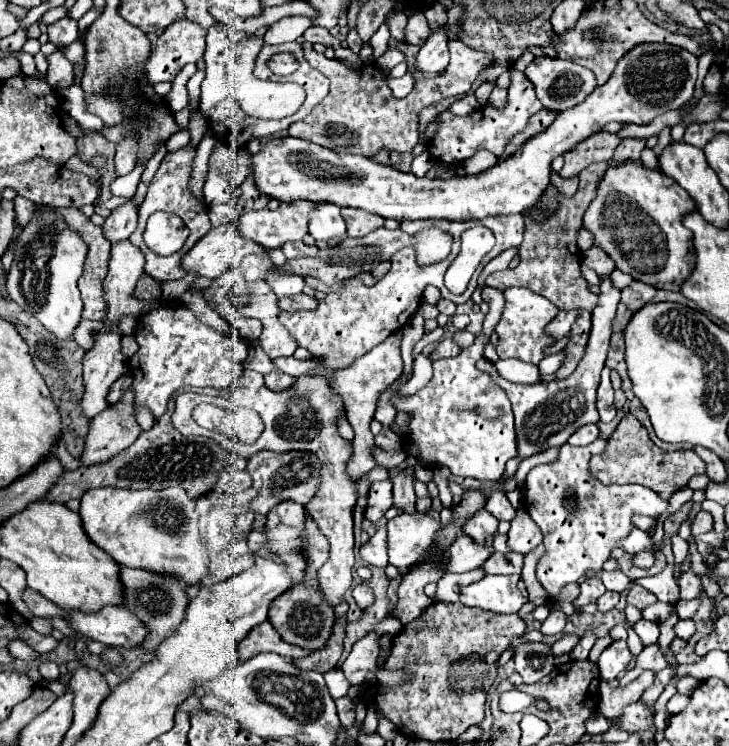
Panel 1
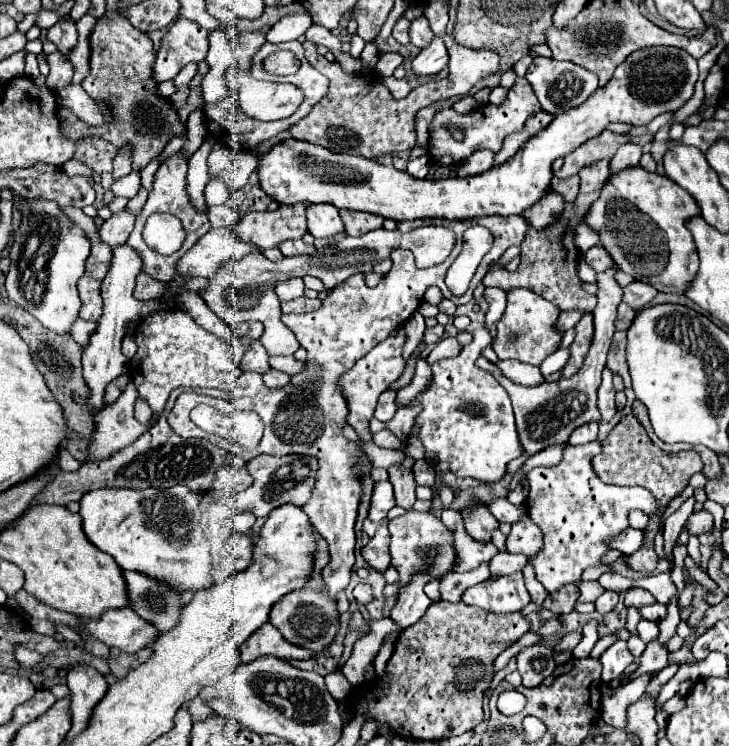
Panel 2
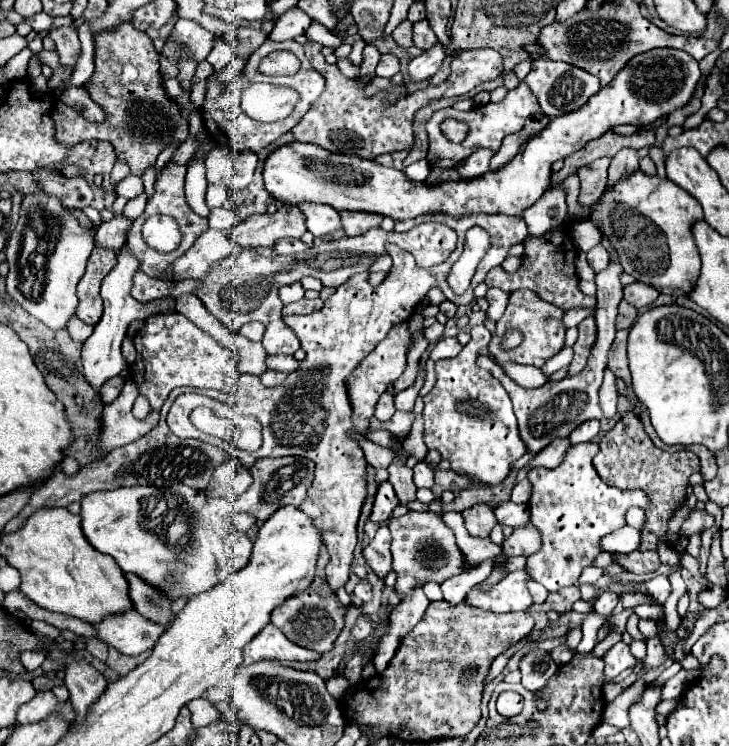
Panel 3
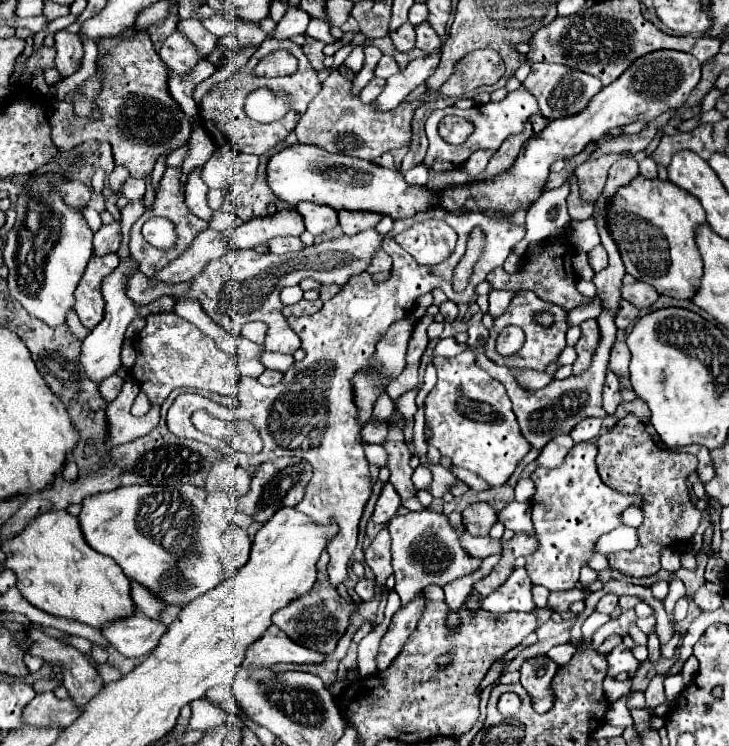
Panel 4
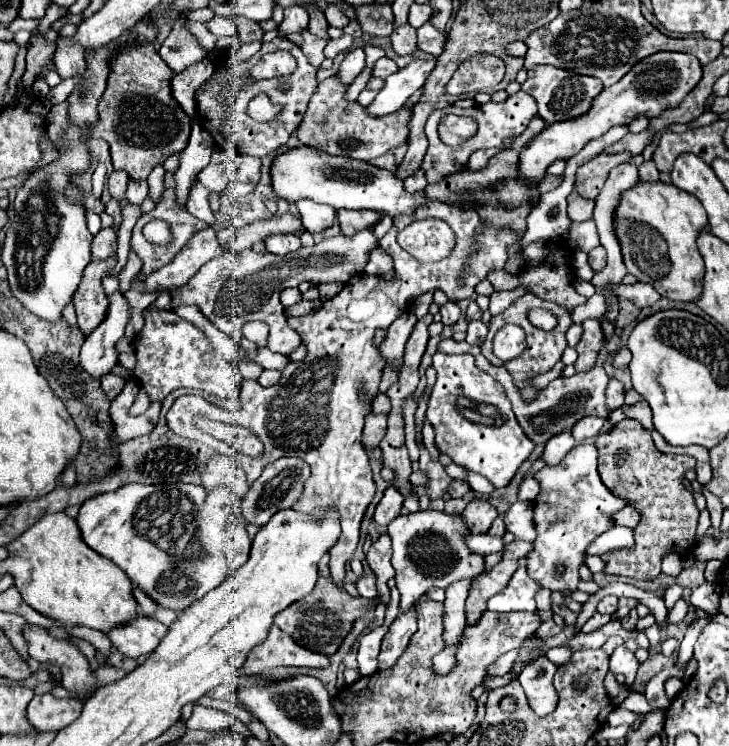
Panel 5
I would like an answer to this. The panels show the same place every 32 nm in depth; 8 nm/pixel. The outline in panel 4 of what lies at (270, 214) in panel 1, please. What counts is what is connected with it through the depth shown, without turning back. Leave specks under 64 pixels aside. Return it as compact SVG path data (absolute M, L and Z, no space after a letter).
M284 210L276 212L274 216L254 218L236 228L234 232L224 230L222 238L230 244L232 250L244 250L254 248L258 244L268 244L268 240L272 240L274 236L300 236L304 230L306 228L296 210Z

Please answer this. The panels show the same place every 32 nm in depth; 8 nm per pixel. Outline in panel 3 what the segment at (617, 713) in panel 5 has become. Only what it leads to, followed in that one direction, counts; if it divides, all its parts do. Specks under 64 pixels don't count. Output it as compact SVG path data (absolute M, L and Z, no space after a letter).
M636 682L632 688L628 688L626 692L622 692L616 700L608 702L608 704L606 704L606 712L604 712L604 716L602 716L602 722L612 724L612 726L616 726L616 728L626 728L626 726L628 726L628 720L626 720L626 718L628 718L628 708L630 708L630 704L634 702L634 698L640 696L642 692L644 692L642 684Z

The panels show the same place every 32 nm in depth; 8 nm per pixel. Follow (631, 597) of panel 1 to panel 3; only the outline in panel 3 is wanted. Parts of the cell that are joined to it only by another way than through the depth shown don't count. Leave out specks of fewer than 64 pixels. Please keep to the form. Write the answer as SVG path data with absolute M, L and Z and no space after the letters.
M624 594L624 596L620 596L620 600L622 600L624 608L634 608L638 604L648 604L650 596L644 596L644 594Z

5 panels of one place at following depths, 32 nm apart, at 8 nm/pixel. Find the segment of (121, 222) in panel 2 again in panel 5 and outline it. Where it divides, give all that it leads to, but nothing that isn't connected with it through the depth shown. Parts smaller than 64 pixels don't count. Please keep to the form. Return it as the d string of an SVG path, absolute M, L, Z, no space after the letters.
M102 228L98 236L94 236L92 242L92 260L106 260L116 254L116 230L114 228Z

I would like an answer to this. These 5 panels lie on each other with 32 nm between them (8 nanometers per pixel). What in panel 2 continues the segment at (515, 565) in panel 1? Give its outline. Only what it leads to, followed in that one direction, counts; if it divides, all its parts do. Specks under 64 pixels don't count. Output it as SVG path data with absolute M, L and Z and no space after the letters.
M498 552L498 556L494 556L490 560L490 570L492 574L514 574L520 572L526 566L526 556L510 556L508 552Z

